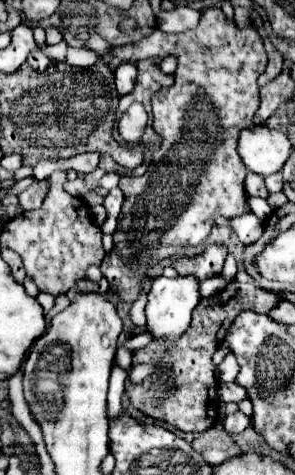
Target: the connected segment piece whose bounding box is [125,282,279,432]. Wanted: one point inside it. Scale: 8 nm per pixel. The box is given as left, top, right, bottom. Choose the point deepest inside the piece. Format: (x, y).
(187, 398)

